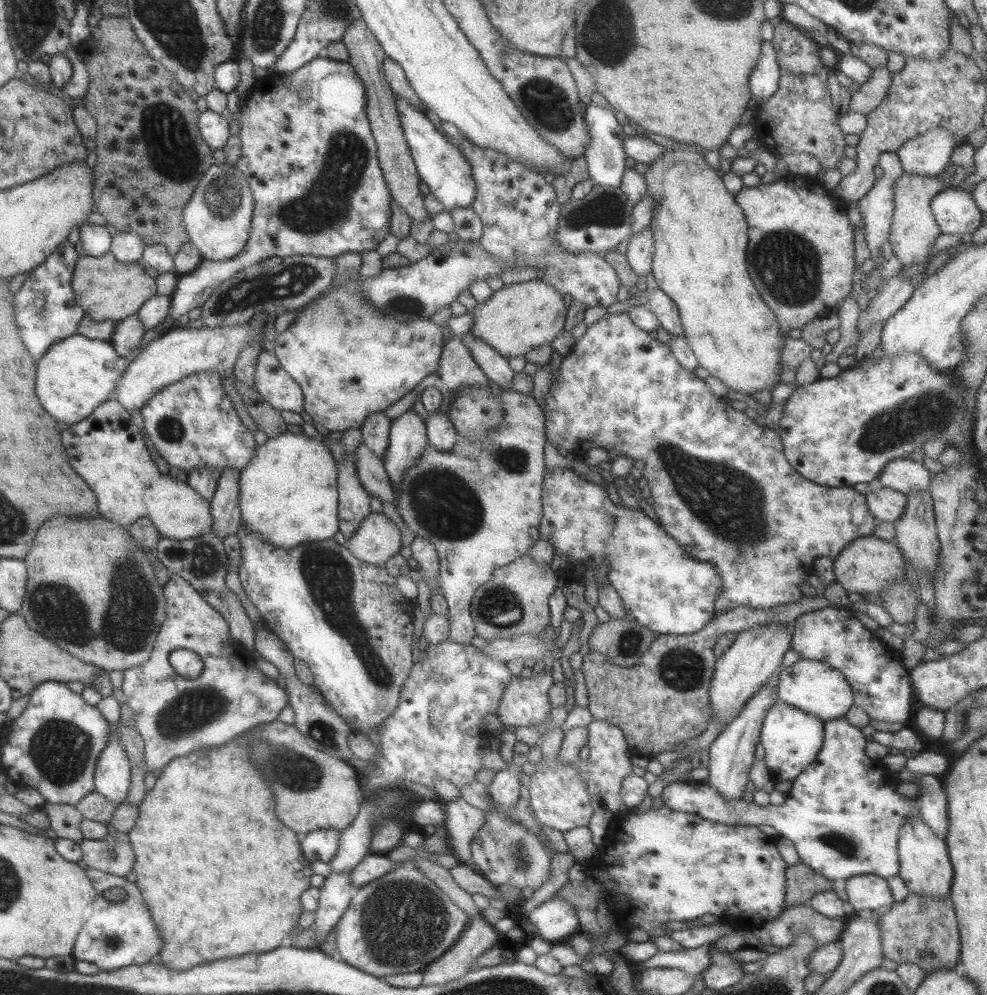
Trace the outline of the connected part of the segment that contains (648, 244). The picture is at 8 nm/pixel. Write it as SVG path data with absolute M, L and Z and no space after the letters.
M643 229L637 235L628 238L626 247L626 262L629 267L638 275L638 279L645 280L644 275L649 275L652 268L653 254L653 233L651 229Z

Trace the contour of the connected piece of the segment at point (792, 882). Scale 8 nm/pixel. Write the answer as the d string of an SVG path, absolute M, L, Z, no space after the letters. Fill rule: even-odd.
M800 860L794 865L786 866L785 870L786 895L783 907L781 907L781 913L787 908L799 906L799 904L807 904L813 894L832 891L831 881L814 872L809 866L805 866Z

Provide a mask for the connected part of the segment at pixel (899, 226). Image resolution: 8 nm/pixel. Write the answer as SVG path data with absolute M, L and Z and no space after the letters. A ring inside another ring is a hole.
M903 173L893 184L893 215L891 215L890 231L888 236L891 245L892 254L898 259L901 267L910 267L917 264L930 253L935 238L941 233L937 222L935 222L933 213L931 213L931 198L950 188L950 183L937 177L928 177L915 173Z

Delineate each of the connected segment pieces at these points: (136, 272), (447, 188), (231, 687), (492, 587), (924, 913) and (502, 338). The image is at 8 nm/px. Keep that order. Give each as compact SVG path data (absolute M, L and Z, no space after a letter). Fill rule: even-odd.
M110 251L98 258L81 253L74 267L71 289L75 303L92 320L121 321L136 313L139 308L156 294L154 279L146 274L147 269L135 263L121 263L115 260Z
M397 94L394 96L397 116L401 121L403 136L416 166L418 177L427 184L430 193L443 204L445 211L465 208L465 206L470 207L473 198L475 198L475 182L471 176L469 163L460 152L457 143L441 134L424 112L419 112L411 104L407 104L403 98L399 98Z
M169 573L163 586L163 596L167 604L166 615L159 625L151 654L145 662L136 667L122 670L123 682L120 688L125 696L125 703L133 711L135 729L144 745L145 773L151 773L152 770L163 771L170 761L191 752L224 746L233 738L241 736L251 726L277 720L281 709L288 704L285 689L279 687L267 675L263 675L255 666L247 664L247 660L239 657L239 644L231 638L225 619L211 608L182 576ZM175 648L191 650L201 658L202 671L199 676L190 679L175 673L167 662L169 652Z
M527 553L516 558L513 562L496 568L487 582L484 582L475 590L469 604L469 615L473 623L473 630L476 636L483 640L491 639L513 639L523 634L535 635L535 633L545 629L549 624L549 609L547 608L547 598L558 586L559 573L549 567L549 563L535 563Z
M910 892L904 901L894 902L891 907L881 912L877 926L881 932L883 959L889 958L895 964L911 962L919 966L924 976L927 976L935 970L953 968L955 962L959 960L960 934L949 896L941 900L933 900L927 896L919 898L917 894Z
M537 279L505 285L493 292L485 303L477 303L471 312L473 326L469 332L505 358L524 356L535 346L551 345L551 341L563 331L566 319L565 302L559 292Z

